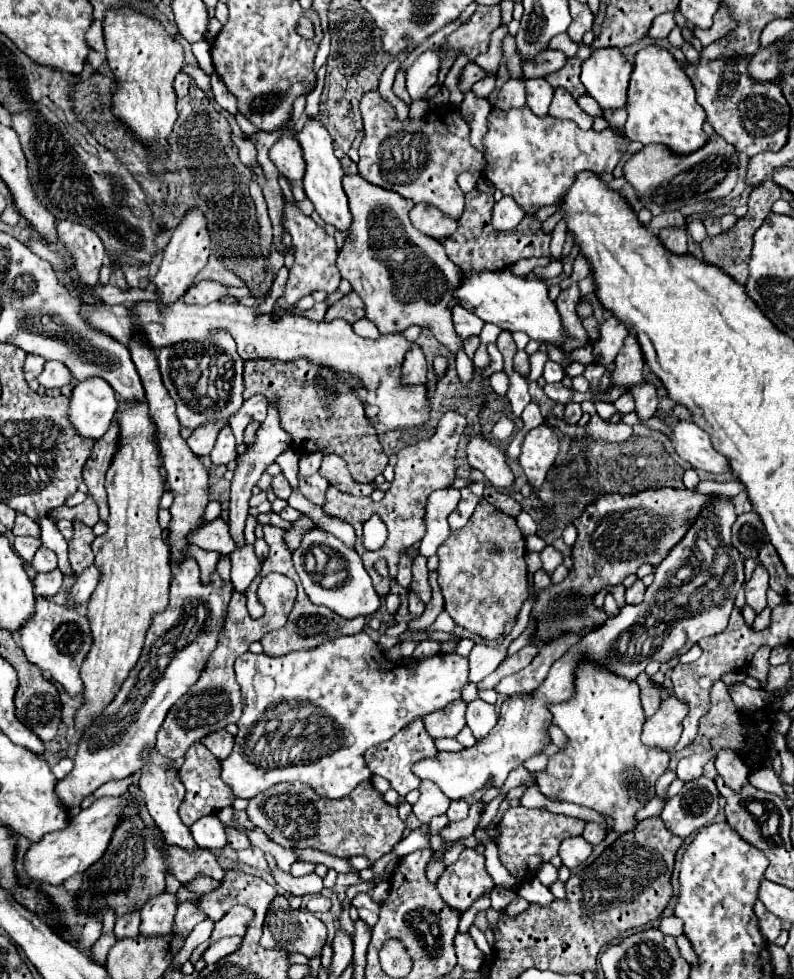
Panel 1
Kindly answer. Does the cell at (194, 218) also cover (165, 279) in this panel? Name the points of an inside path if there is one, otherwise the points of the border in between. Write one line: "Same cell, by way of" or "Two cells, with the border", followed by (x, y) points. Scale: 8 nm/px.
Same cell, by way of (175, 268)

